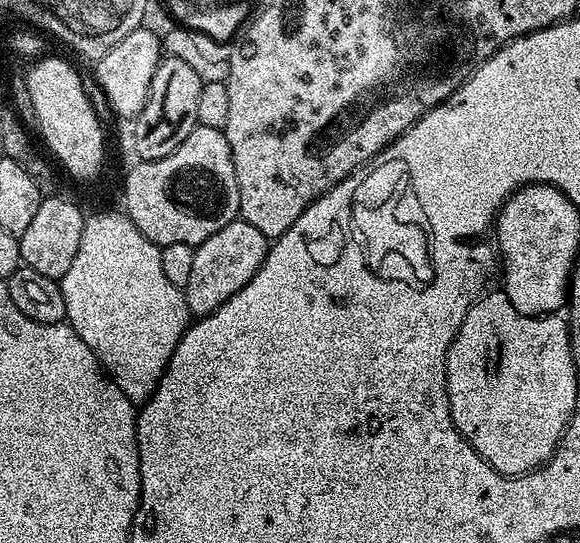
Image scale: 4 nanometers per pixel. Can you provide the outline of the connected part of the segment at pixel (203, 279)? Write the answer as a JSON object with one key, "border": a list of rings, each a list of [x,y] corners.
{"border":[[[241,218],[228,222],[228,226],[216,230],[212,238],[197,245],[192,258],[192,274],[184,290],[191,317],[206,316],[228,302],[228,298],[232,298],[232,294],[236,294],[260,270],[267,247],[268,237]]]}

